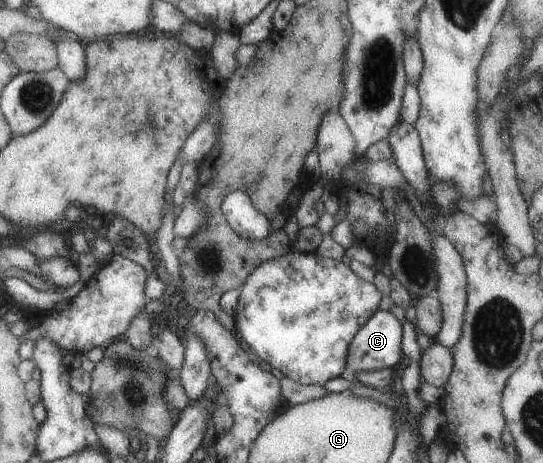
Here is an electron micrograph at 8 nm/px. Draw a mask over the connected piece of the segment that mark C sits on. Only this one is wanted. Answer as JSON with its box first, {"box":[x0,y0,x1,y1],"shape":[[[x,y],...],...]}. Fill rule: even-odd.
{"box":[341,310,401,380],"shape":[[[378,310],[354,334],[347,348],[346,367],[341,377],[349,380],[358,372],[378,371],[391,368],[401,358],[401,324],[390,311]]]}

